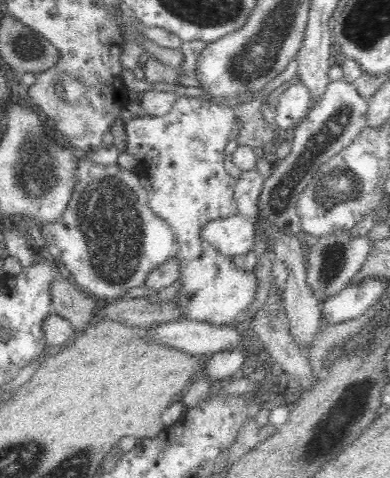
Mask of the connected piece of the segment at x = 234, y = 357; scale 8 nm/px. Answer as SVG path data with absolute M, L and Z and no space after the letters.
M241 349L216 352L206 360L205 377L215 383L228 377L239 376L244 361L245 355Z

